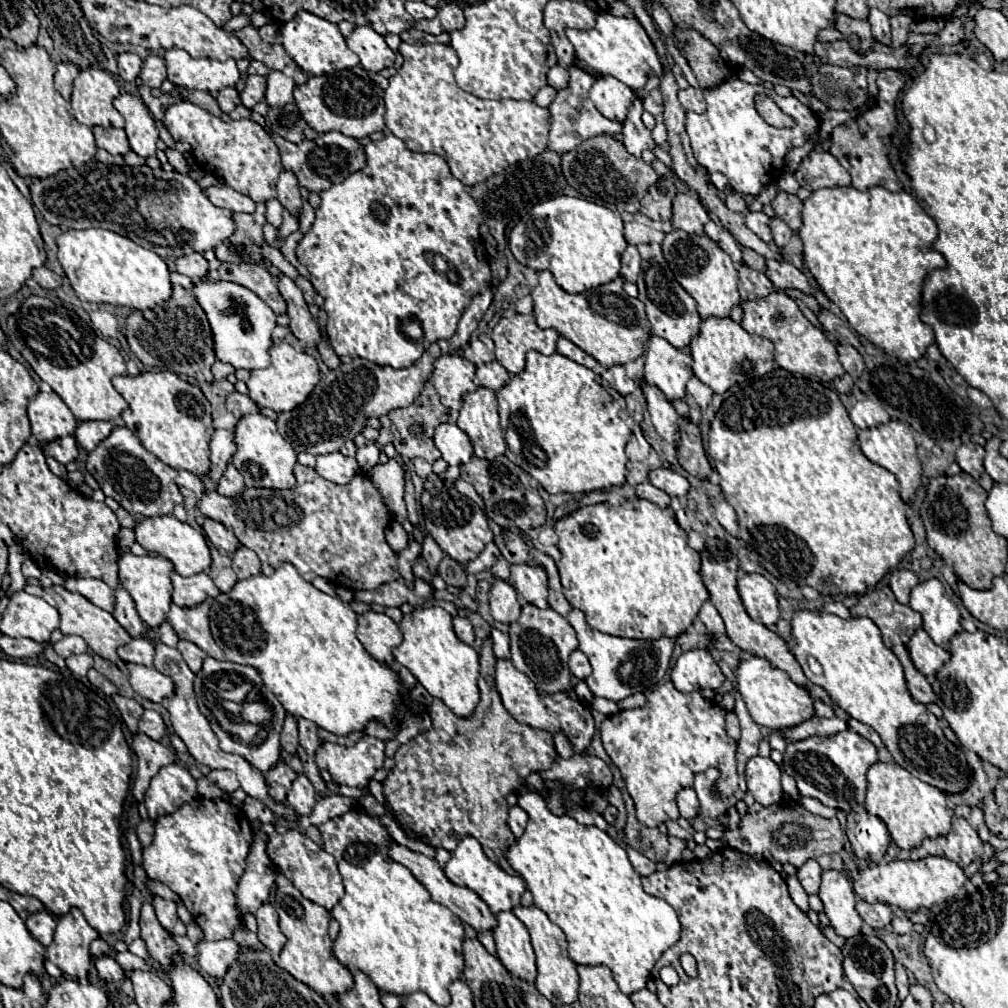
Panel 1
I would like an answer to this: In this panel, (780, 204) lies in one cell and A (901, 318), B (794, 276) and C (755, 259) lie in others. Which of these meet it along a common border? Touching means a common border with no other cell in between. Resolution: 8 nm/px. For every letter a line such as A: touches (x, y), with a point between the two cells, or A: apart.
A: touches (801, 217)
B: apart
C: apart

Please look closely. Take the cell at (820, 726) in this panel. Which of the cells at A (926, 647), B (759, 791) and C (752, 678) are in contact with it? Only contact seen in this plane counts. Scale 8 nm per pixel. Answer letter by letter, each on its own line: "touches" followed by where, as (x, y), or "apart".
A: apart
B: apart
C: touches (797, 724)

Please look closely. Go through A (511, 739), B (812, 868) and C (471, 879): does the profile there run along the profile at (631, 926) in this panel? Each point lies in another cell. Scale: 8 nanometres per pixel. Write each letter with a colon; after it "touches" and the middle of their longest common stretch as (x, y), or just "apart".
A: touches (507, 859)
B: apart
C: touches (522, 880)

